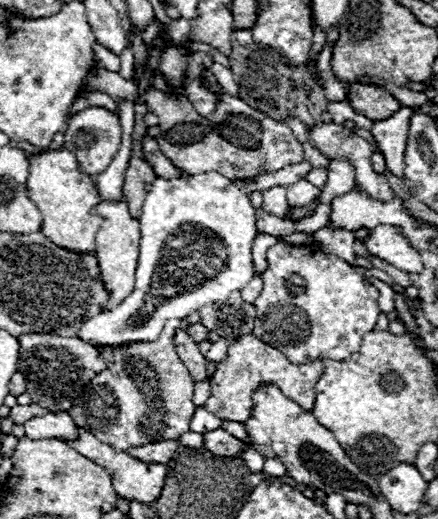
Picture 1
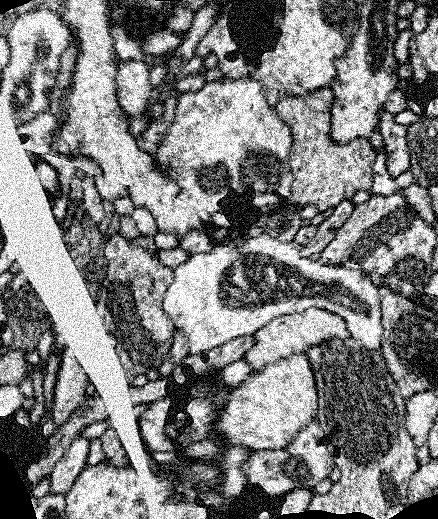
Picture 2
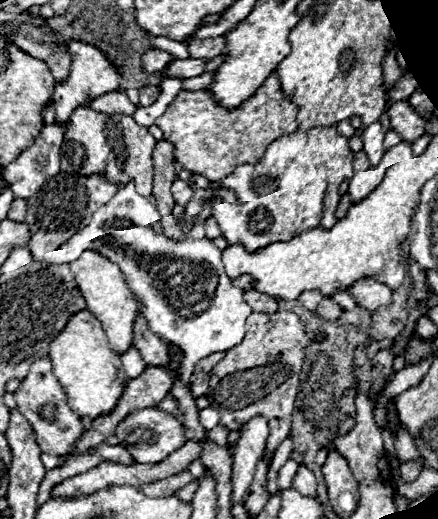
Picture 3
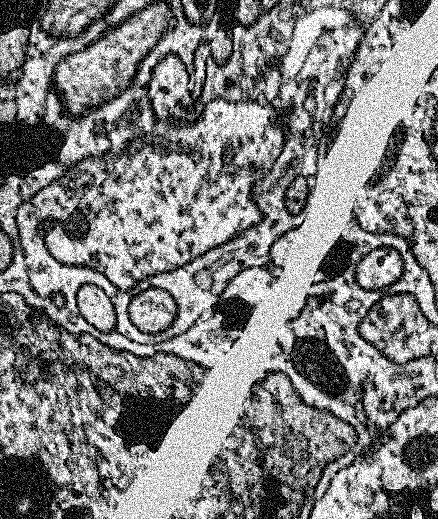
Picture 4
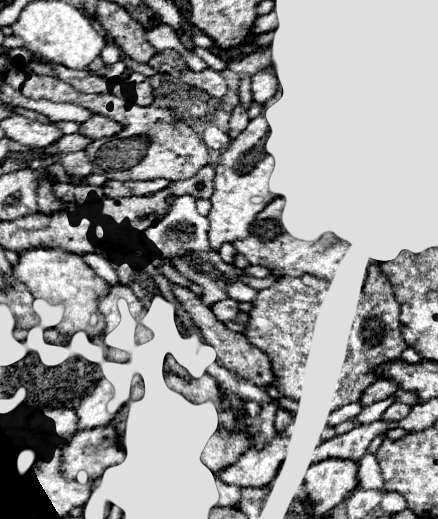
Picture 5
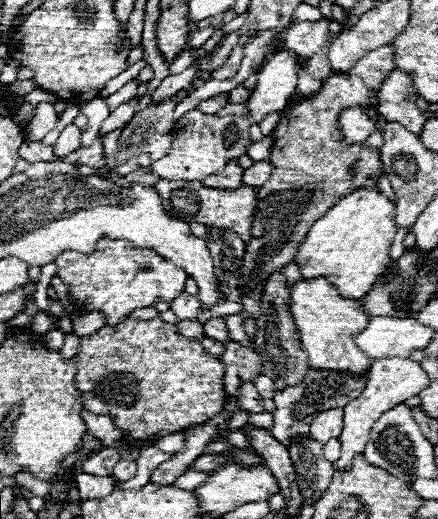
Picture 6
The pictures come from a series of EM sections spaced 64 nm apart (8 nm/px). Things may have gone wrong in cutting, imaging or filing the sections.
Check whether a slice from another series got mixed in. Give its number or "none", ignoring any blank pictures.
4

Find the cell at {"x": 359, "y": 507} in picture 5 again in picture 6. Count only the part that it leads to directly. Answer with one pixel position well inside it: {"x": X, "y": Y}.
{"x": 252, "y": 512}

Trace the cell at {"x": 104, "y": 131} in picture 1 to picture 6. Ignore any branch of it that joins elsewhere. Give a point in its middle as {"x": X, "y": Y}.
{"x": 355, "y": 125}

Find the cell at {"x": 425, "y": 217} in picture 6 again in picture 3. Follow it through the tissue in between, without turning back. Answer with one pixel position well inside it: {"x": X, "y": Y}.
{"x": 25, "y": 473}

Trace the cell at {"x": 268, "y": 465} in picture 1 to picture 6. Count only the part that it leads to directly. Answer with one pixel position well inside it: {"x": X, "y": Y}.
{"x": 124, "y": 470}

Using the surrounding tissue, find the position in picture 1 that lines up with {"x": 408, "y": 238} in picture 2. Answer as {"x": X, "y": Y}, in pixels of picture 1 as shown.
{"x": 134, "y": 424}

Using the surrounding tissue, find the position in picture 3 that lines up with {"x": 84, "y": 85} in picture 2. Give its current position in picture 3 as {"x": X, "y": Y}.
{"x": 393, "y": 210}

